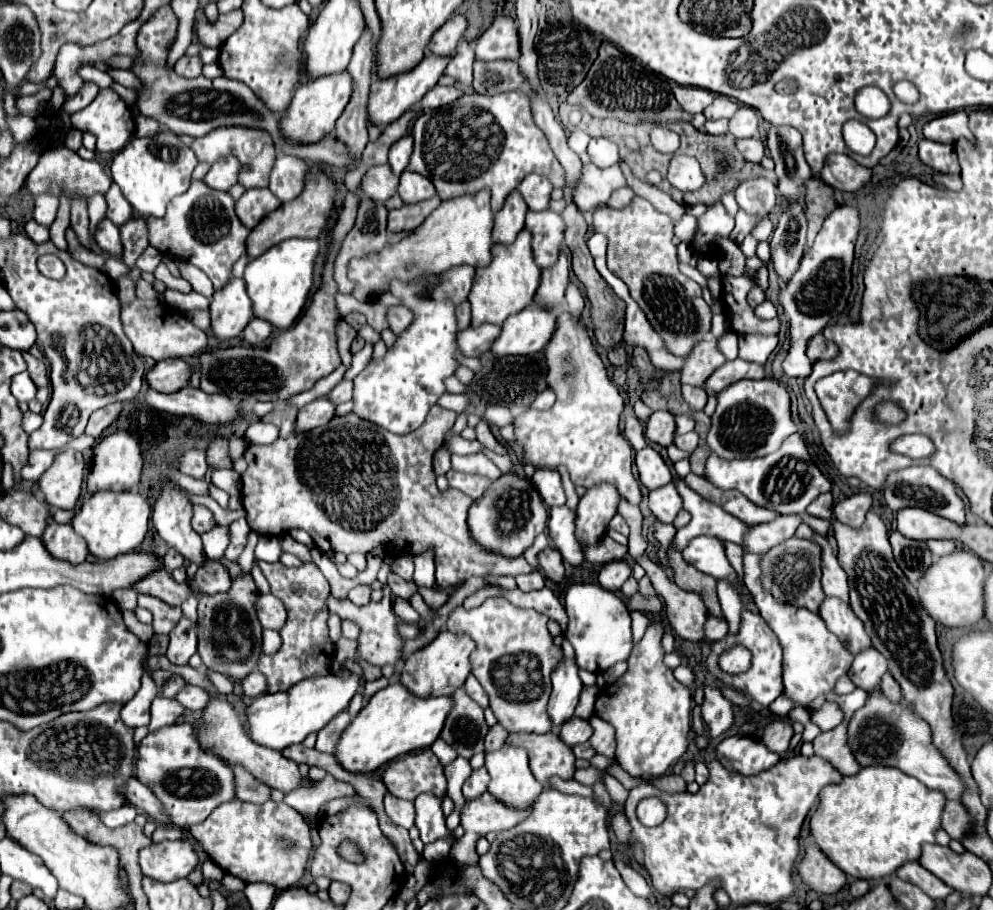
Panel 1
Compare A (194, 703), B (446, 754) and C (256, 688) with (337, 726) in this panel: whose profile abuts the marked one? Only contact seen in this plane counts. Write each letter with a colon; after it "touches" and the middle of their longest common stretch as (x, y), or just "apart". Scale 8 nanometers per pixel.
A: apart
B: apart
C: apart

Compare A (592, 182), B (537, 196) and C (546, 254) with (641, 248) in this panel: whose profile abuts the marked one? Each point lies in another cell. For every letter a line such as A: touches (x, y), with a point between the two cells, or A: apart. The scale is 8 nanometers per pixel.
A: touches (598, 207)
B: apart
C: apart

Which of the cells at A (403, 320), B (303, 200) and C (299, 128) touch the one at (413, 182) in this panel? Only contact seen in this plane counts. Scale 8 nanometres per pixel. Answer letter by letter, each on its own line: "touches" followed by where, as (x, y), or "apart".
A: apart
B: apart
C: apart

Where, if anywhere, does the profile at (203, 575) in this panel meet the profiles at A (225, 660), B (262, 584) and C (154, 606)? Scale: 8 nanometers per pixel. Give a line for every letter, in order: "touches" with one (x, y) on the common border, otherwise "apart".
A: touches (221, 592)
B: apart
C: apart

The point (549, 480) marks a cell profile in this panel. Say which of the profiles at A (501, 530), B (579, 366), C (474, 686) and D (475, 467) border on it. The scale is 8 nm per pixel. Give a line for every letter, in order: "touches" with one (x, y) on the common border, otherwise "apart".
A: touches (539, 493)
B: touches (547, 468)
C: apart
D: apart

